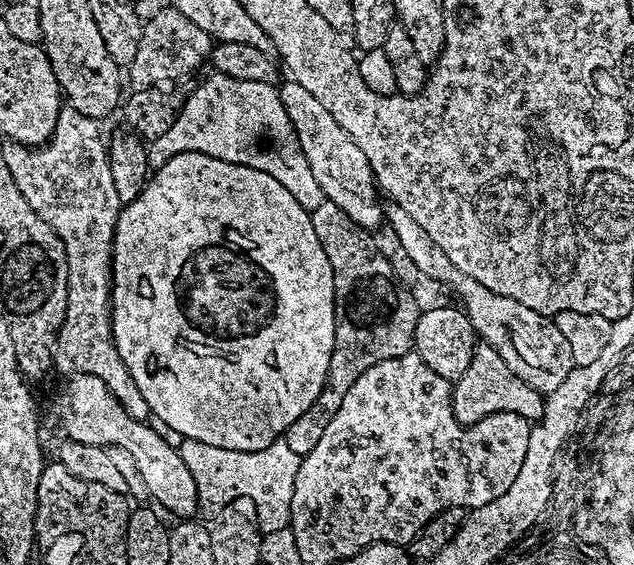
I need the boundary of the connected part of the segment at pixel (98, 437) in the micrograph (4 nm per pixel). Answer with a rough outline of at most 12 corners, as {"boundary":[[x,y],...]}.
{"boundary":[[99,377],[53,403],[65,439],[131,453],[162,512],[198,514],[180,450],[132,419]]}

